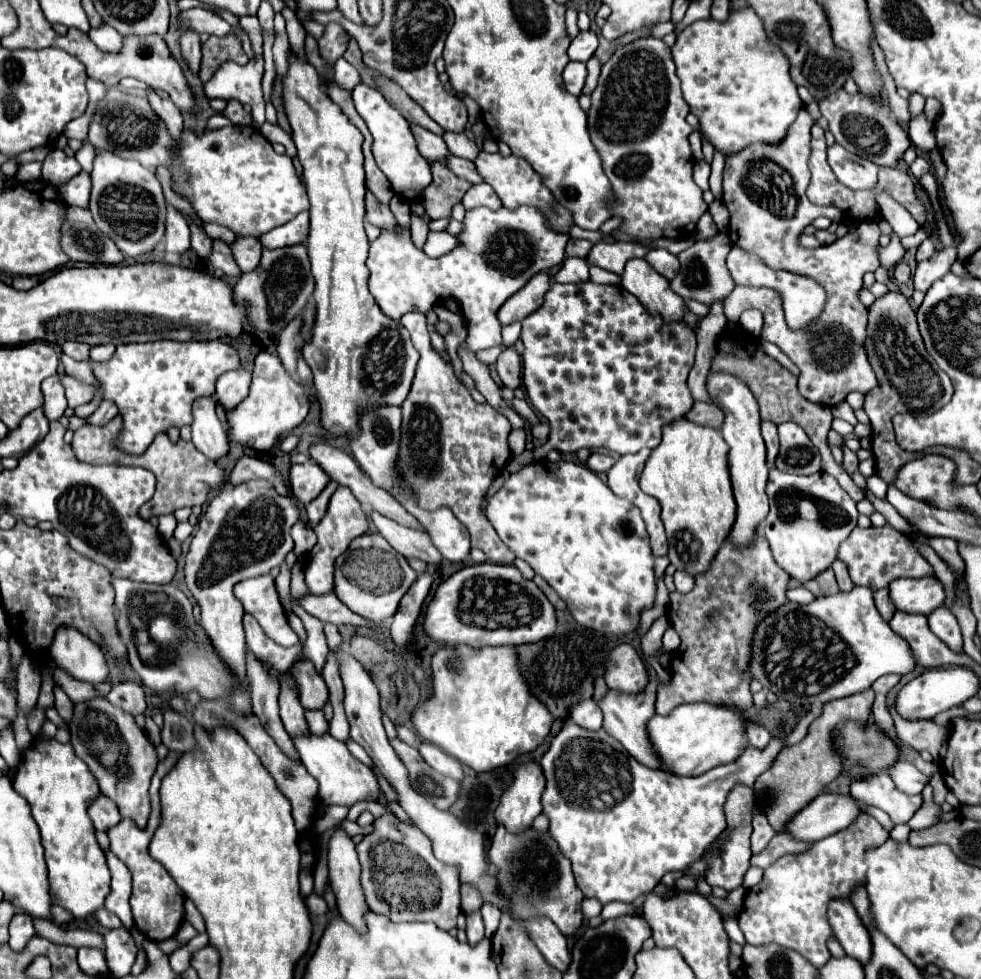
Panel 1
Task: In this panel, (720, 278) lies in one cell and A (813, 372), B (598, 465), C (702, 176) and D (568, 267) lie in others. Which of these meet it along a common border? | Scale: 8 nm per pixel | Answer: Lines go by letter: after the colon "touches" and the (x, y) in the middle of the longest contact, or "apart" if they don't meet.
A: touches (729, 239)
B: apart
C: apart
D: apart

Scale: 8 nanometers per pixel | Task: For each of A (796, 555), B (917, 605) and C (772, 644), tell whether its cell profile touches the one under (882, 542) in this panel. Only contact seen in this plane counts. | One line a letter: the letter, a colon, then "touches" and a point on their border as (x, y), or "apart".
A: touches (843, 540)
B: touches (910, 577)
C: touches (866, 586)

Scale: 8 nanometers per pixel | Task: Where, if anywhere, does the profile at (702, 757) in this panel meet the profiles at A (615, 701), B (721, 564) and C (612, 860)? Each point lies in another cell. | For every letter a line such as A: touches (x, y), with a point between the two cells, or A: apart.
A: touches (653, 742)
B: touches (704, 702)
C: touches (707, 770)

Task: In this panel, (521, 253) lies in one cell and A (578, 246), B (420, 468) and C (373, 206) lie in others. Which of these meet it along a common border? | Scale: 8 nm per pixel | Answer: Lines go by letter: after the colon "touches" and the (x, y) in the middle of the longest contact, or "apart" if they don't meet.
A: touches (565, 247)
B: touches (411, 312)
C: touches (389, 229)

